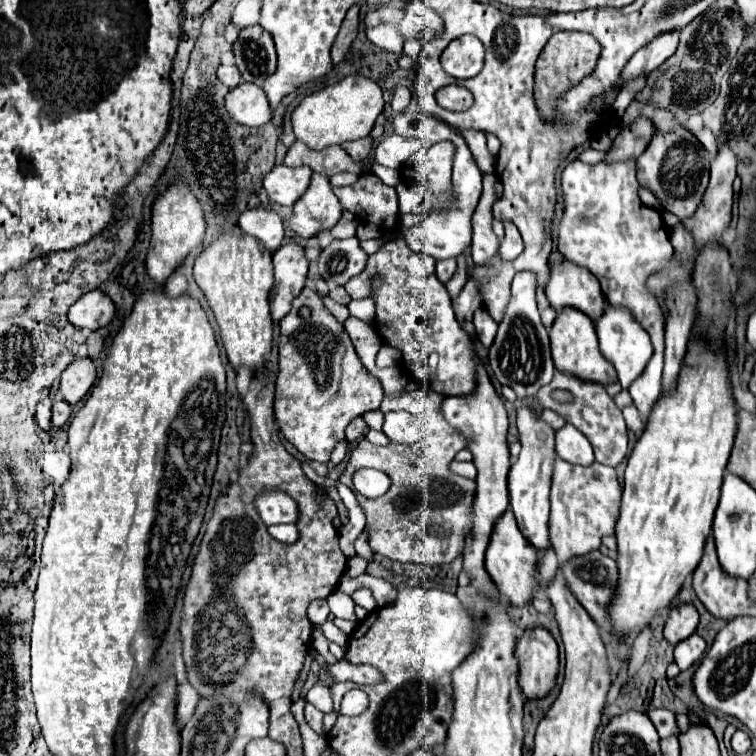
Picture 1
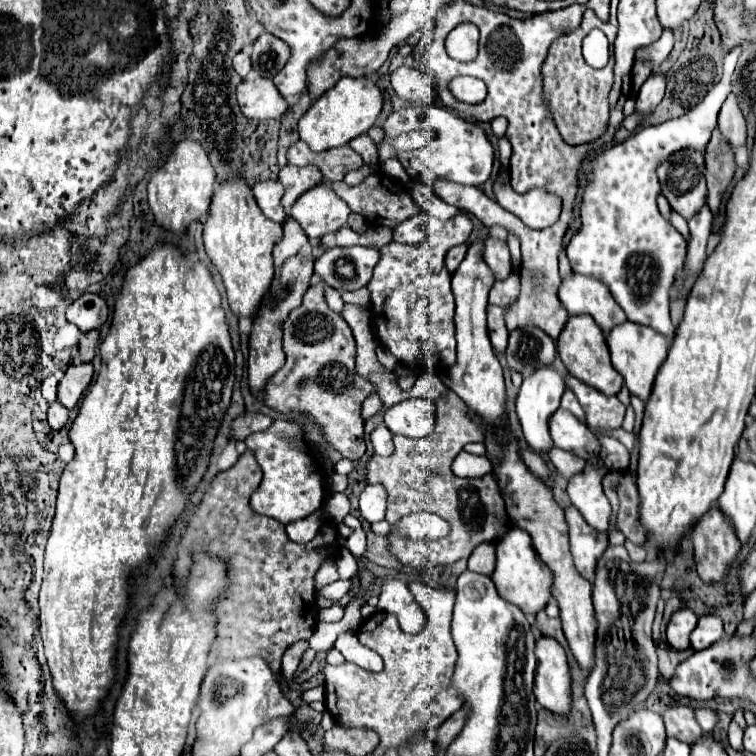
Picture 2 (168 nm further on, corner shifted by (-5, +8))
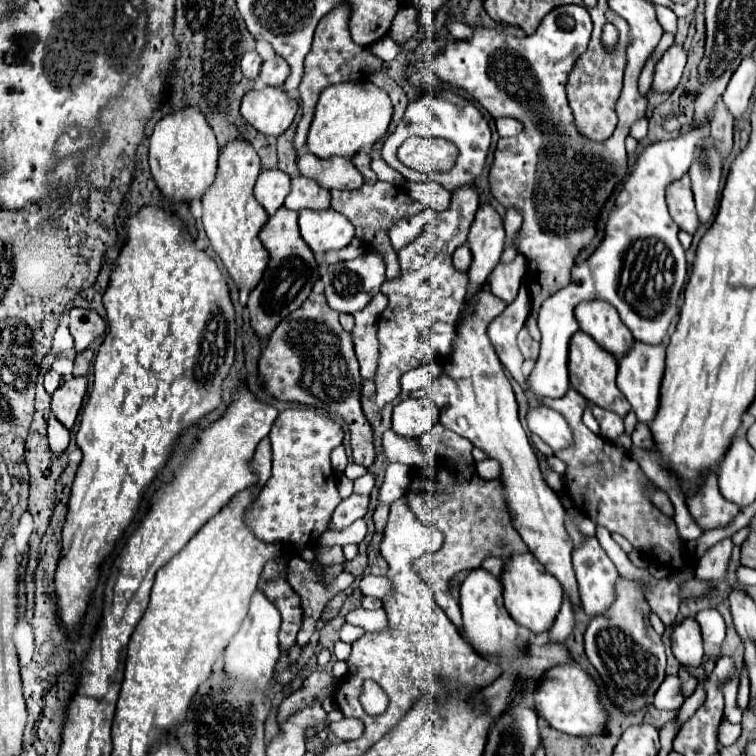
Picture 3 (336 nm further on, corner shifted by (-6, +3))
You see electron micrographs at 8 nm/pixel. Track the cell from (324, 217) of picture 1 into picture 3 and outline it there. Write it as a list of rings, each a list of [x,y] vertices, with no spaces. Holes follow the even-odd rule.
[[[333,209],[299,211],[299,231],[313,253],[343,249],[353,239],[353,227]]]

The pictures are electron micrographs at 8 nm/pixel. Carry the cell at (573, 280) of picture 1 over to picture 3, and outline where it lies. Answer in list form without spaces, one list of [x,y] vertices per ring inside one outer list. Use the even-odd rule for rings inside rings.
[[[599,299],[581,303],[581,307],[575,309],[575,315],[581,323],[581,331],[591,335],[597,345],[601,345],[617,359],[621,359],[633,345],[631,341],[635,341],[615,307],[611,307],[609,303],[603,303]]]

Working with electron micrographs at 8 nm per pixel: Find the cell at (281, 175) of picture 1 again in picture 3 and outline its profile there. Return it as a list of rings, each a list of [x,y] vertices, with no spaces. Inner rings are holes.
[[[303,175],[293,177],[291,191],[287,195],[285,207],[293,211],[301,209],[329,209],[329,191],[319,187],[313,179],[307,179]]]

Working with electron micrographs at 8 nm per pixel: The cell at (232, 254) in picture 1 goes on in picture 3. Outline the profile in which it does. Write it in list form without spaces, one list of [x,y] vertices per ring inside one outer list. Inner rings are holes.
[[[231,139],[219,151],[219,169],[211,187],[203,195],[203,225],[205,233],[211,239],[211,247],[221,257],[235,285],[253,289],[259,283],[265,267],[267,267],[267,249],[259,241],[257,233],[267,223],[269,215],[259,207],[253,197],[253,185],[259,177],[261,165],[259,155],[253,145],[245,139]]]

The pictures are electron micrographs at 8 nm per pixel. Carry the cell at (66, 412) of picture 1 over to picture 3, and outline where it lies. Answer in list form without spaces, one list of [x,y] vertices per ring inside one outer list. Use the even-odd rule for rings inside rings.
[[[53,415],[49,419],[47,435],[49,435],[49,449],[53,455],[61,455],[69,447],[69,431]]]

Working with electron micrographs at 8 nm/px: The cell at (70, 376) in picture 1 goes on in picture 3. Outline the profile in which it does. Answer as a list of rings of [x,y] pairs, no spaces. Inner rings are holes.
[[[73,377],[53,393],[51,411],[67,429],[75,425],[85,391],[87,391],[87,377]]]

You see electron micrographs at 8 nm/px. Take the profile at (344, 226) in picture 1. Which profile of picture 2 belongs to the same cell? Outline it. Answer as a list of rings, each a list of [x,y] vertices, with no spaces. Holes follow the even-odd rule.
[[[344,224],[344,226],[336,232],[336,244],[338,244],[338,246],[360,244],[360,234],[358,234],[358,232],[354,232],[348,224]]]

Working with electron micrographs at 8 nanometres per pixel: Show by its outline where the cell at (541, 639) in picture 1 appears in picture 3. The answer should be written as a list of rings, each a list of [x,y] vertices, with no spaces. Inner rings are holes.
[[[555,667],[543,675],[539,687],[535,689],[535,709],[553,729],[567,735],[593,737],[607,727],[607,709],[601,705],[601,695],[597,683],[579,667]]]

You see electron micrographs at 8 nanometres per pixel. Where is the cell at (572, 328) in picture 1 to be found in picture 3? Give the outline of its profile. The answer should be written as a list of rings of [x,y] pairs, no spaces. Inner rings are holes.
[[[577,331],[573,335],[571,347],[569,347],[569,379],[571,379],[571,385],[585,399],[589,399],[593,405],[625,417],[631,411],[631,405],[627,403],[627,399],[623,399],[623,393],[617,389],[615,375],[617,375],[617,359],[611,353],[607,353],[605,349],[601,349],[591,337],[587,337],[587,333]]]

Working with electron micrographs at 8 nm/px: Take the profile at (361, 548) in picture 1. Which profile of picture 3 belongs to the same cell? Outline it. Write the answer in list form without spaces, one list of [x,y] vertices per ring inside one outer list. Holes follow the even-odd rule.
[[[391,463],[385,473],[385,481],[379,491],[379,505],[393,503],[395,499],[403,497],[411,483],[411,467],[403,463]]]

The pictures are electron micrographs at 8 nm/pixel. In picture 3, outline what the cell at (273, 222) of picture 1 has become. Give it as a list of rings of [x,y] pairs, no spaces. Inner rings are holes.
[[[281,169],[261,171],[253,195],[263,205],[263,209],[269,215],[273,215],[283,205],[289,191],[289,183],[291,183],[291,175],[283,173]]]

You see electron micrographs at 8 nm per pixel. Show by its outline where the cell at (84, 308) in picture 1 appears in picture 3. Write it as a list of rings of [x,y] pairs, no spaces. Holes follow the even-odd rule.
[[[71,309],[69,311],[69,331],[75,339],[75,351],[81,353],[105,333],[105,321],[89,309]]]

